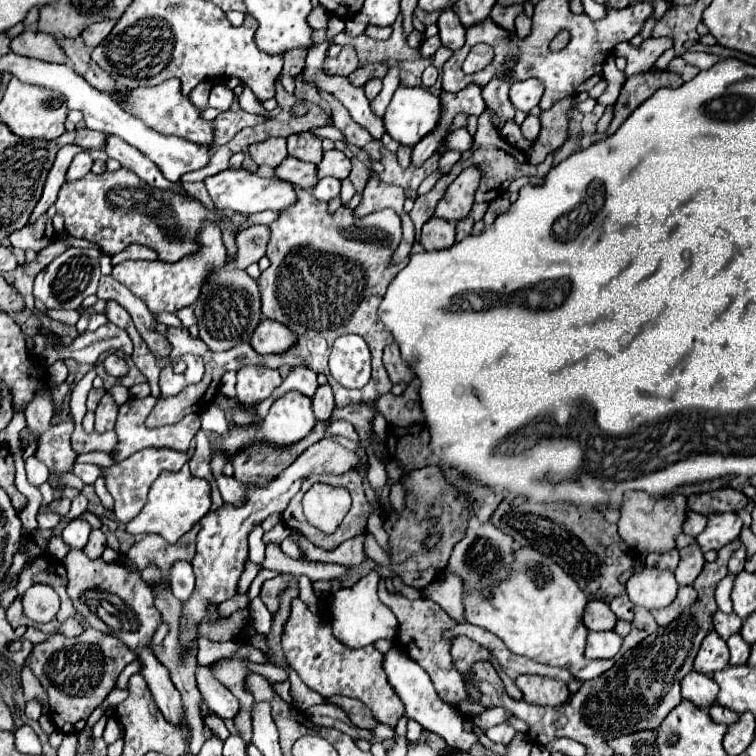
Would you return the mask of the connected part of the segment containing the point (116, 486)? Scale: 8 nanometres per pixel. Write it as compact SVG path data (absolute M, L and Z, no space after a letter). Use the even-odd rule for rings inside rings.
M148 447L148 449L138 451L138 457L134 457L134 459L120 461L114 467L100 467L102 473L104 473L106 487L108 487L110 495L114 497L114 515L116 515L116 519L122 521L122 523L128 523L130 519L134 519L140 513L140 509L144 507L148 491L150 491L152 483L156 481L156 477L164 469L178 471L186 461L184 457L186 455L182 451L174 451L170 447Z

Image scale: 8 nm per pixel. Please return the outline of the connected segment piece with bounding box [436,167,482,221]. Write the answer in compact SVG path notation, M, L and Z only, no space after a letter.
M464 169L452 185L446 189L444 197L436 205L436 215L446 221L458 221L470 213L474 203L474 191L482 179L482 169Z

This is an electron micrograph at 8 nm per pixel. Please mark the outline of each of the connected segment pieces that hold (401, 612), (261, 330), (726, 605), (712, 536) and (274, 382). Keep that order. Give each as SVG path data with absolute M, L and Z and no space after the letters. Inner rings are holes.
M380 581L380 585L378 585L378 597L398 619L398 645L414 661L418 661L418 665L424 667L426 673L430 673L430 679L432 679L438 695L448 705L458 705L460 701L468 701L468 695L466 695L466 689L464 689L464 679L458 673L458 669L454 667L452 655L450 655L454 637L444 635L450 627L456 627L456 621L450 619L446 615L446 611L430 599L414 599L412 601L412 599L406 599L404 595L390 593L384 585L384 581Z
M266 317L260 319L260 323L256 325L256 329L250 337L250 345L260 355L284 353L292 343L294 343L294 333L286 325L272 321L272 319L266 319Z
M727 575L718 583L715 591L715 599L718 603L719 610L726 614L730 614L733 612L731 590L733 588L734 580L735 575Z
M718 513L708 515L708 527L704 533L696 537L698 545L706 553L708 549L722 549L724 545L732 543L740 537L742 531L742 519L736 513Z
M242 367L238 371L236 397L244 405L256 405L258 401L272 395L272 391L282 383L276 369L266 367Z

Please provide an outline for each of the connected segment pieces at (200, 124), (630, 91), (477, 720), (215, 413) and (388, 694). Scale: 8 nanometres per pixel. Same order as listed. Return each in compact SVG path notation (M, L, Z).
M178 79L164 81L156 87L136 87L136 89L118 89L110 93L110 97L120 103L130 115L142 119L148 127L162 135L176 135L182 139L188 139L198 145L210 145L212 143L212 121L204 121L200 117L200 111L188 101L188 97L180 95L180 83Z
M648 71L642 75L628 77L622 85L618 101L614 103L614 119L612 119L606 135L612 135L640 103L644 103L648 97L654 95L654 91L658 91L662 87L680 87L682 83L684 81L670 71L658 71L658 73Z
M504 707L486 709L482 715L474 715L472 721L474 721L474 725L480 727L480 729L488 729L488 727L492 727L492 725L496 725L496 723L510 723L510 725L514 725L514 727L516 727L518 731L522 731L522 733L526 733L526 729L528 729L528 725L526 725L522 719L518 719L516 715L510 715Z
M212 404L201 415L201 428L205 431L216 431L217 433L226 434L229 430L224 412Z
M328 595L322 613L312 613L300 597L292 599L290 617L280 635L280 643L288 665L312 691L320 695L346 695L352 699L360 699L366 707L372 709L372 715L380 723L394 727L398 719L404 715L404 707L384 673L382 667L384 655L374 645L350 649L344 643L340 643L332 633L332 615L328 607L330 607Z

